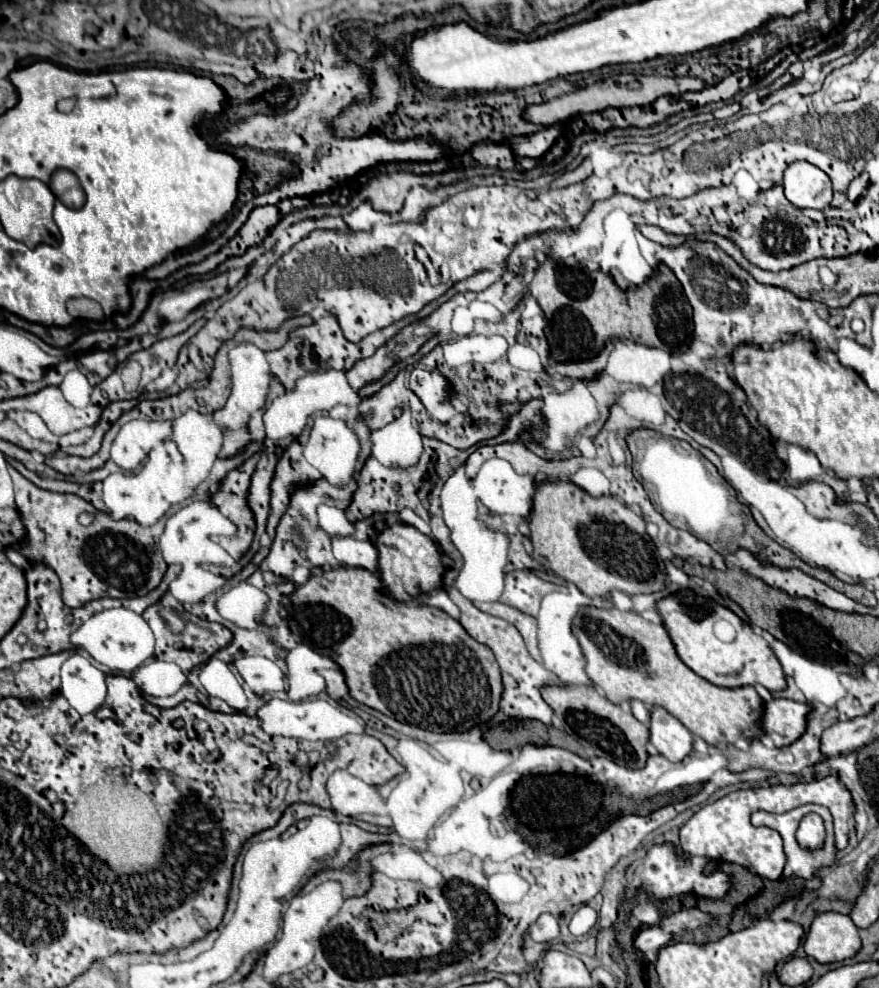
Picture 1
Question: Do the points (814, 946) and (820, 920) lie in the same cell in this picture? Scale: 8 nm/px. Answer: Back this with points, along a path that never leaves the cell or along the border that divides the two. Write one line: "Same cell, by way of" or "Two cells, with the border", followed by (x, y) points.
Same cell, by way of (815, 933)

